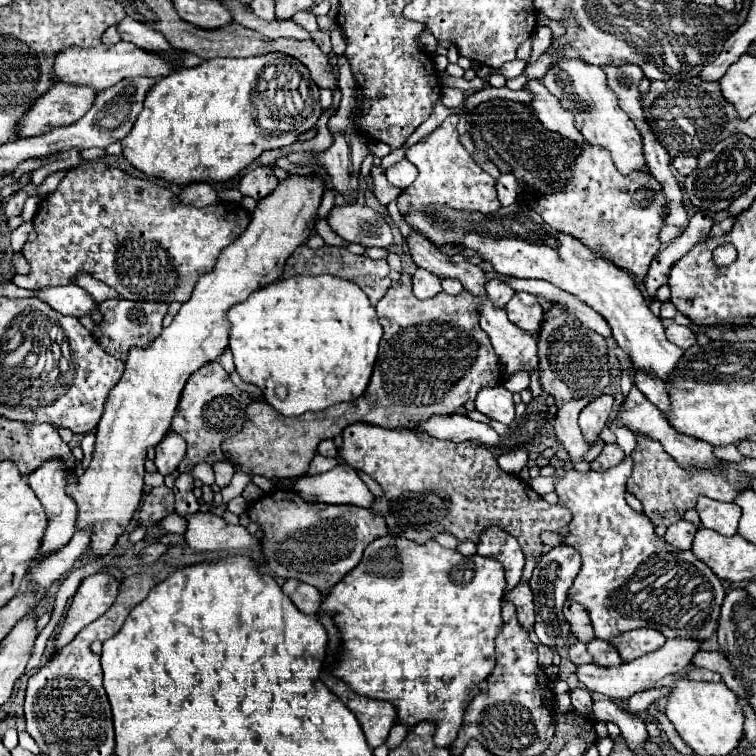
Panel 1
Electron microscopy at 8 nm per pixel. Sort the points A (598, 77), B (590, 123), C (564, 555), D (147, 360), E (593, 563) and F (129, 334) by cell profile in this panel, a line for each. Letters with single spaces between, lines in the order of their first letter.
A B
C
D
E
F

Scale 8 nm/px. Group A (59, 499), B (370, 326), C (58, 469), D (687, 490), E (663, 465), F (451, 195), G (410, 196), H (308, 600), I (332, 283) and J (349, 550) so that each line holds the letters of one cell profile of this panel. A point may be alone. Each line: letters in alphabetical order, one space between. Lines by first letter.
A C
B I
D E
F G
H
J

